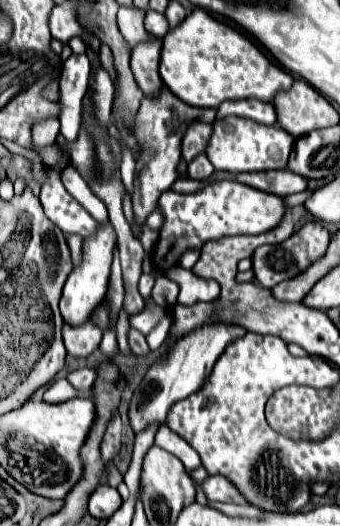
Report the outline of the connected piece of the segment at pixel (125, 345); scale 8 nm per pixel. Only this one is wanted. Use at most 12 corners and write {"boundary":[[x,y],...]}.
{"boundary":[[121,307],[116,325],[118,346],[131,353],[127,340],[128,315]]}

